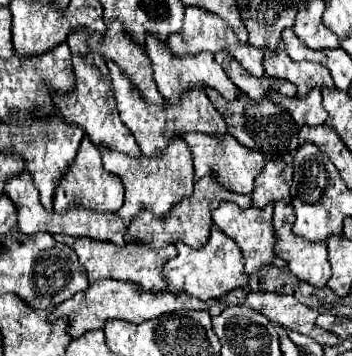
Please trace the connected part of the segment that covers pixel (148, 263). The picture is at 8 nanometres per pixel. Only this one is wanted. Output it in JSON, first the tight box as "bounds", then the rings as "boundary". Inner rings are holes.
{"bounds":[55,235,177,291],"boundary":[[[55,235],[57,241],[69,245],[77,257],[79,263],[85,267],[89,283],[95,283],[99,279],[119,279],[119,281],[133,281],[141,285],[143,291],[167,291],[167,283],[161,277],[161,269],[167,261],[177,257],[177,247],[175,245],[165,245],[161,249],[151,249],[147,245],[115,245],[107,241],[95,241],[89,237],[69,237],[69,235]]]}

